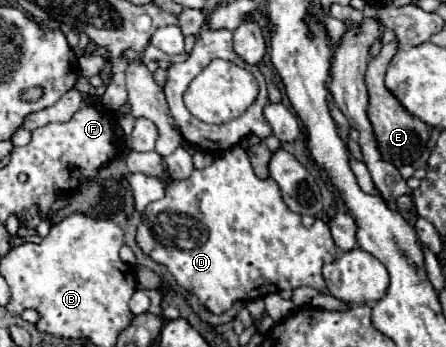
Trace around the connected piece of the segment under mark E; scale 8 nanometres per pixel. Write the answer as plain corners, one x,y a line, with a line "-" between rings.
390,42
386,46
382,46
380,54
376,58
370,60
368,64
368,70
366,70
366,86
368,86
368,96
370,96
370,104
368,104
368,120
372,124
372,130
374,130
374,136
376,136
376,142
378,142
378,150
382,154
382,160
394,164
396,168
404,166
404,164
412,164
416,162
422,152
426,150
426,144
428,144
428,134
430,134
430,128
420,122
418,118
412,118
402,106
400,102
396,100
394,94
390,94
390,90
384,86
384,74
386,74
386,68
388,68
388,62
392,60
392,54
396,54
398,46
396,42

